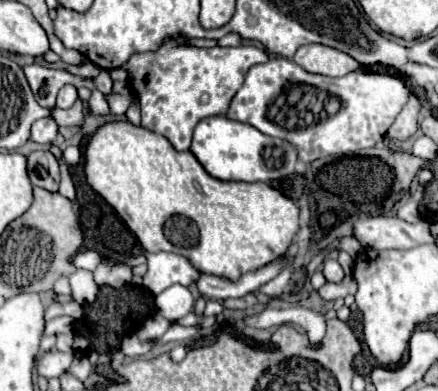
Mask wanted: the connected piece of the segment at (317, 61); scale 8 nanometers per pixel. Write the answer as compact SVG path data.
M320 43L302 45L296 51L294 61L310 73L320 73L320 75L328 75L328 77L342 77L360 67L358 61L352 59L348 53L342 53L334 47L320 45Z

